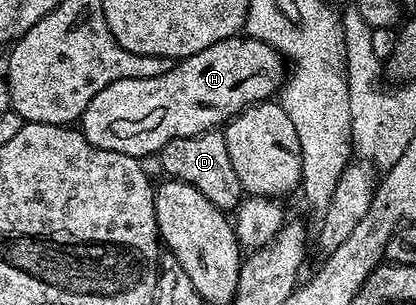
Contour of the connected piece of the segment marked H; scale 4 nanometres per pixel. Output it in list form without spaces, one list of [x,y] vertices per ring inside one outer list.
[[[236,37],[217,41],[201,53],[193,53],[187,59],[180,59],[173,69],[161,73],[161,77],[141,77],[113,81],[85,109],[81,120],[83,135],[94,147],[109,149],[113,153],[125,153],[136,157],[154,156],[169,141],[177,137],[204,135],[206,131],[222,128],[231,122],[235,115],[240,115],[246,107],[254,103],[266,103],[271,95],[280,90],[285,82],[285,60],[278,51],[269,45],[250,37]]]

